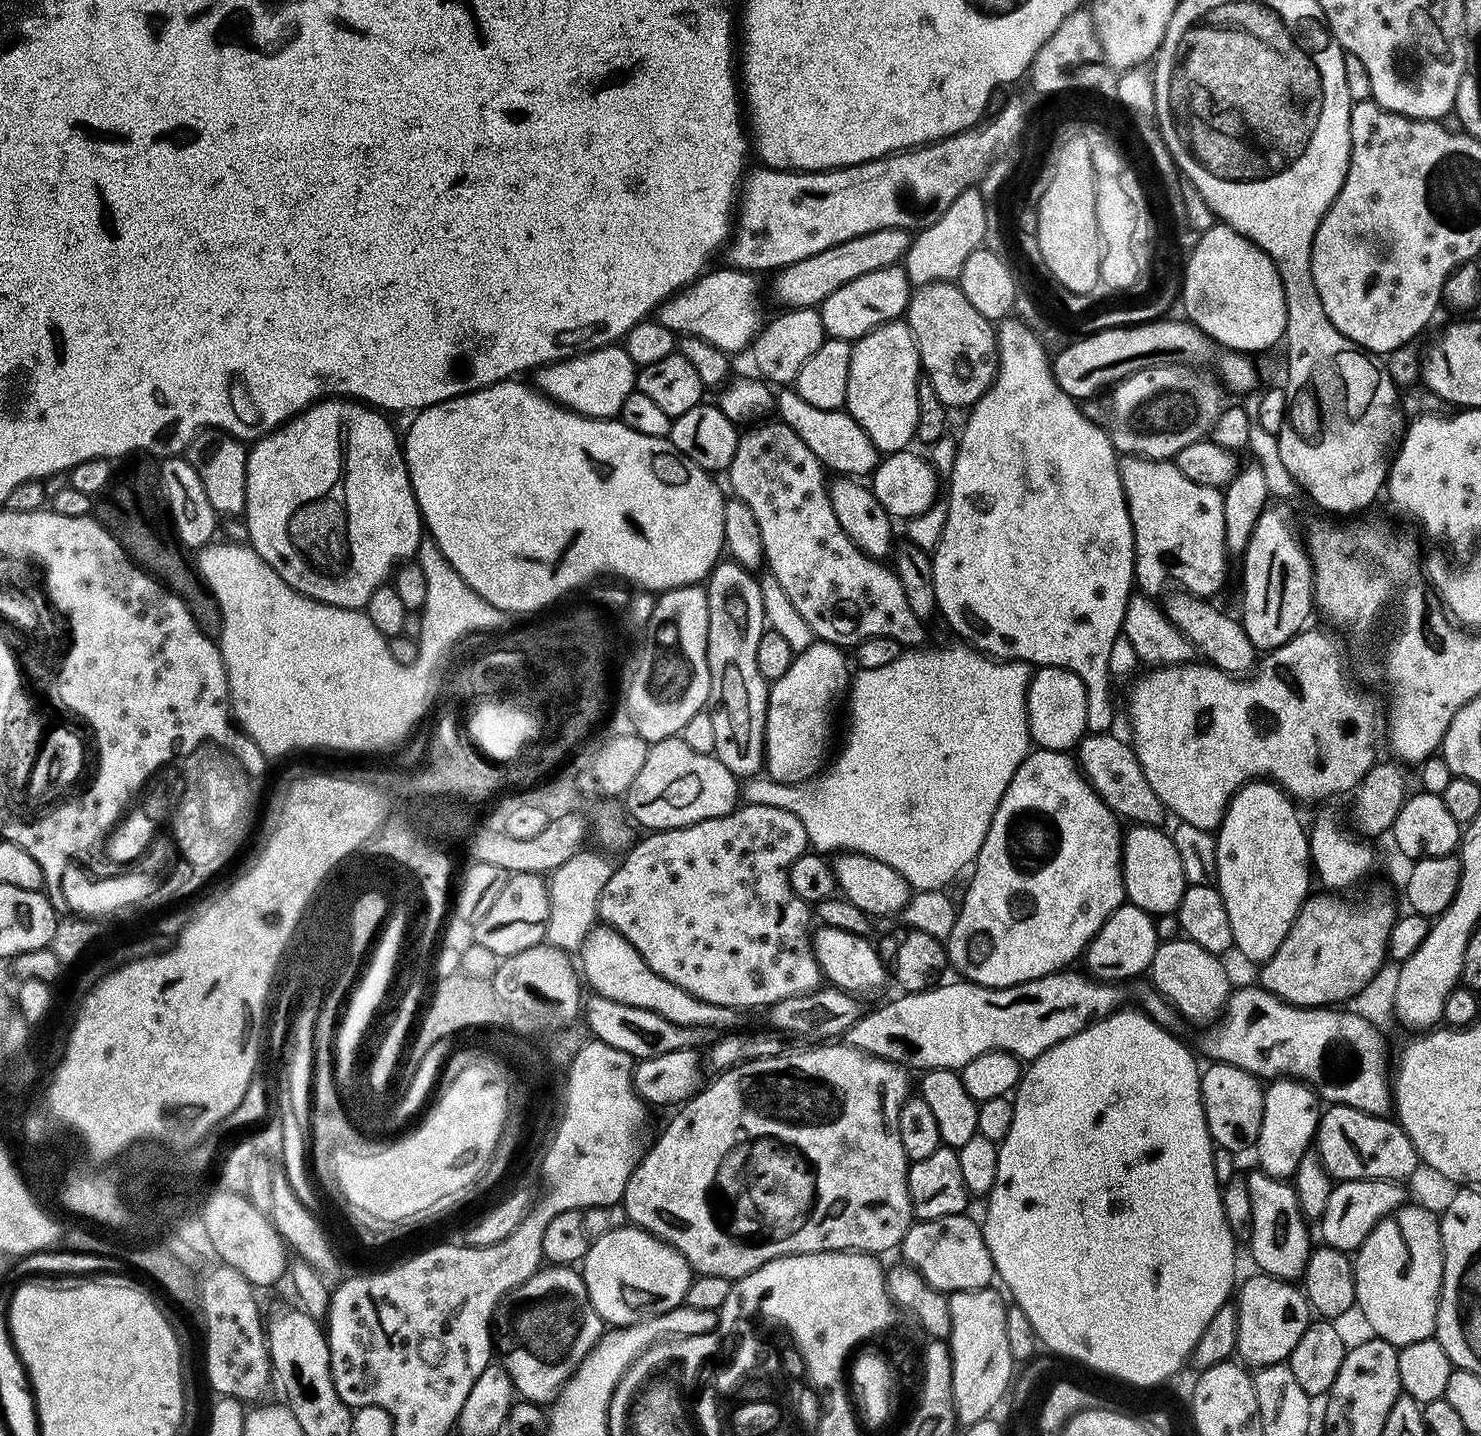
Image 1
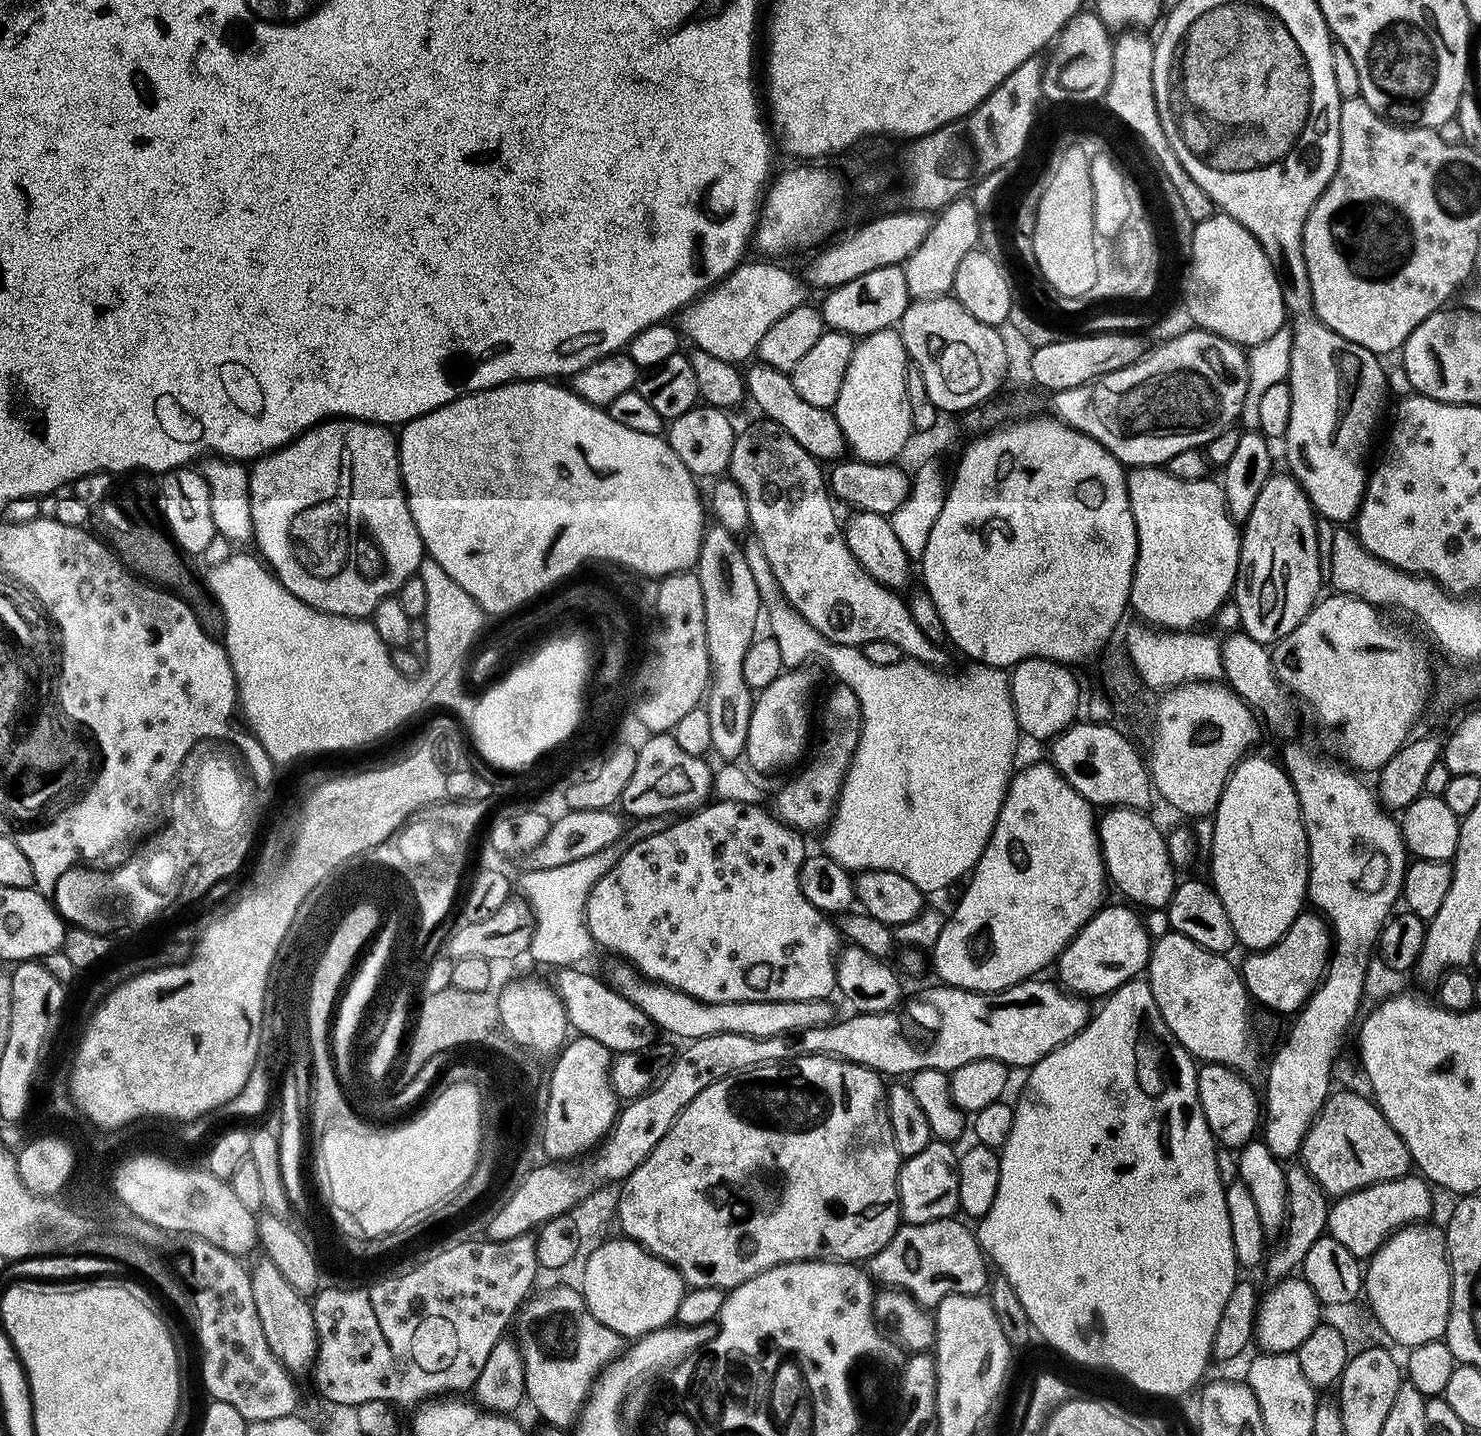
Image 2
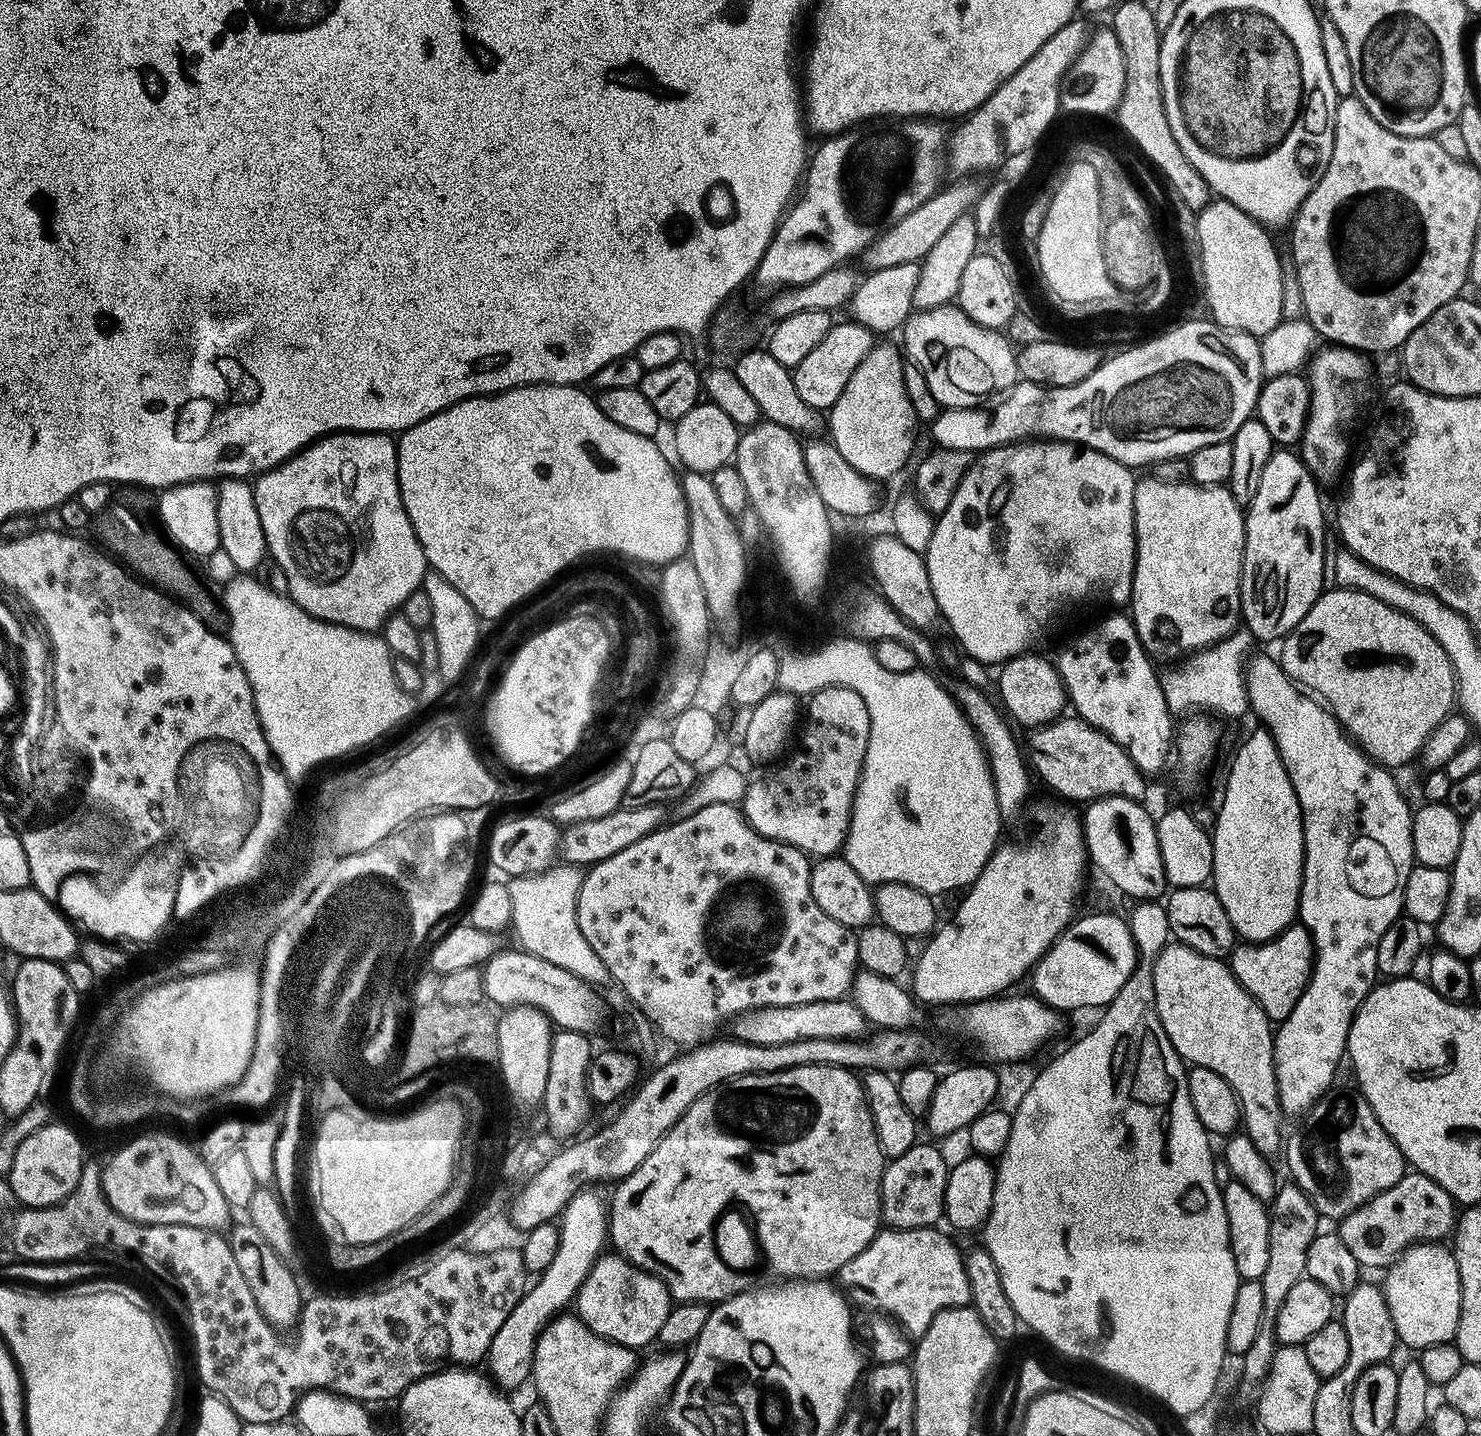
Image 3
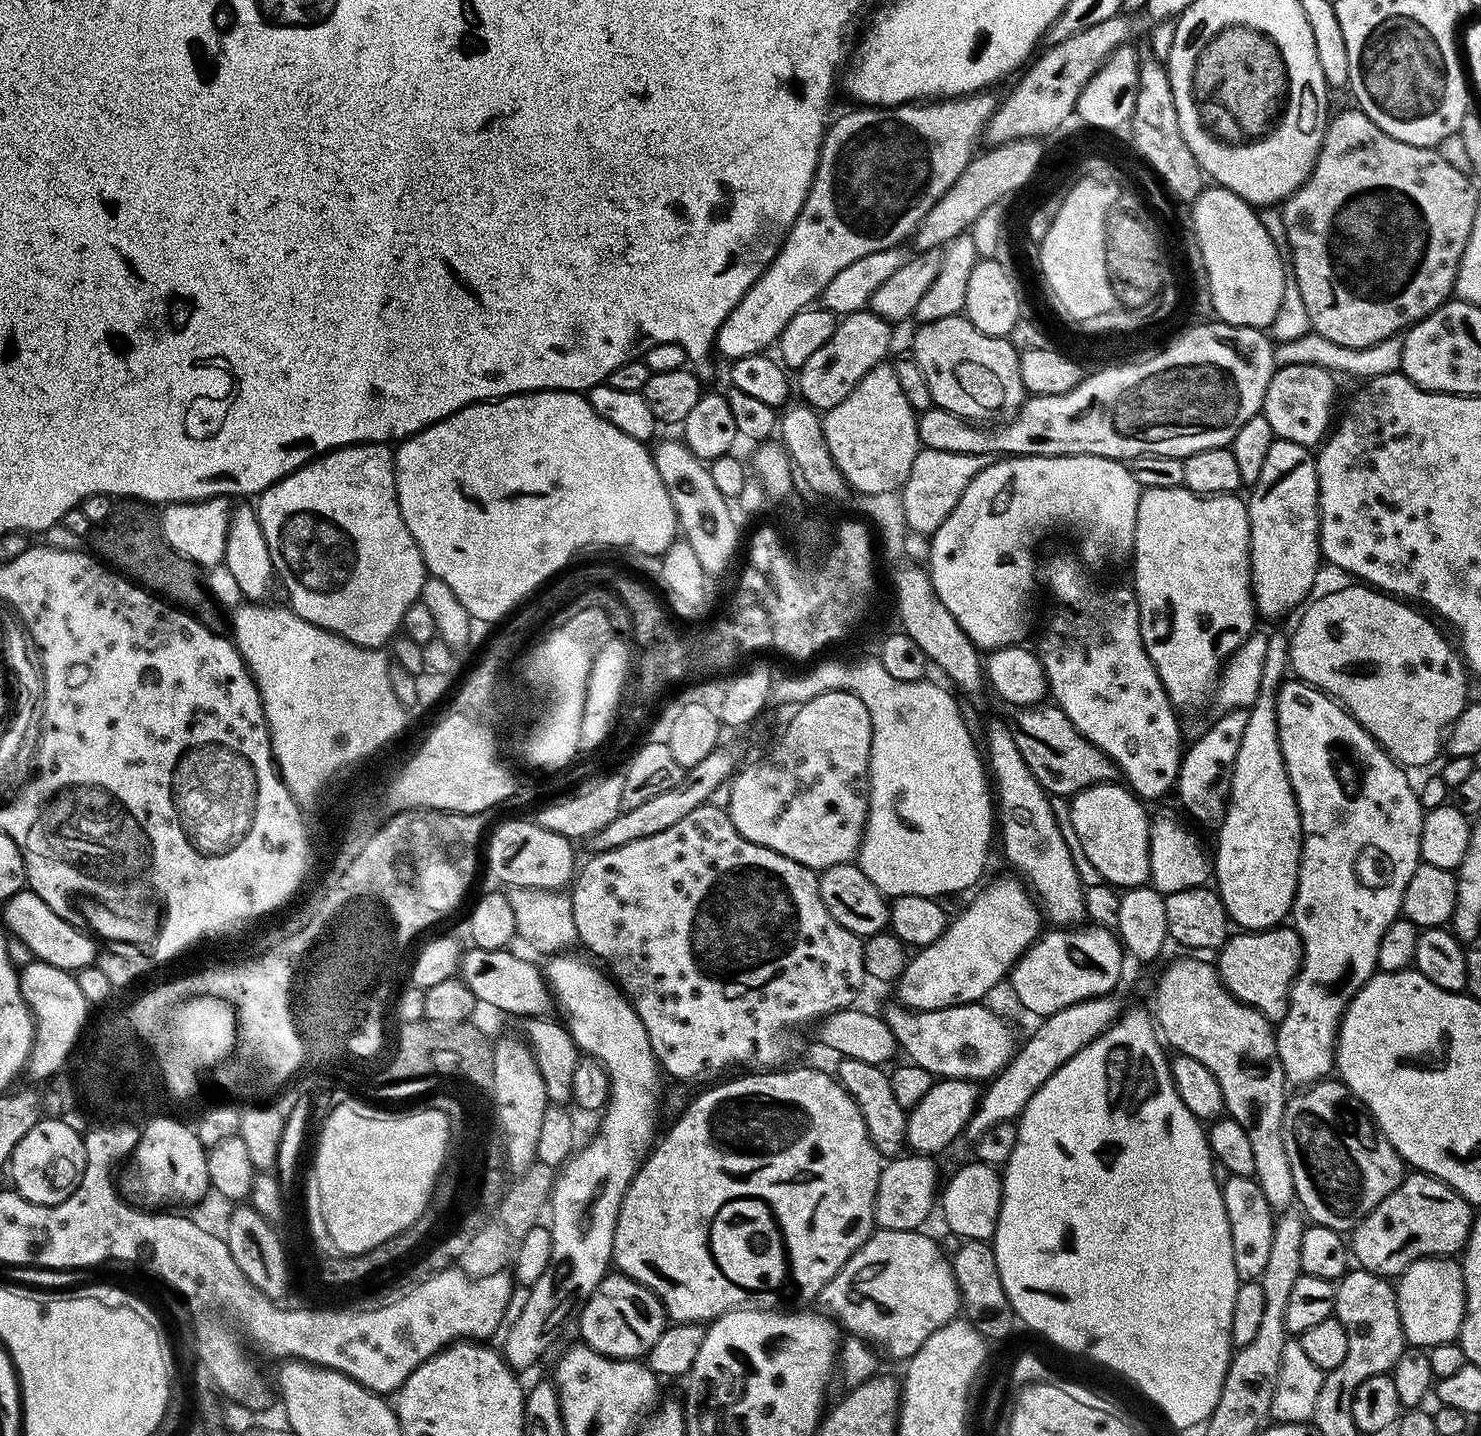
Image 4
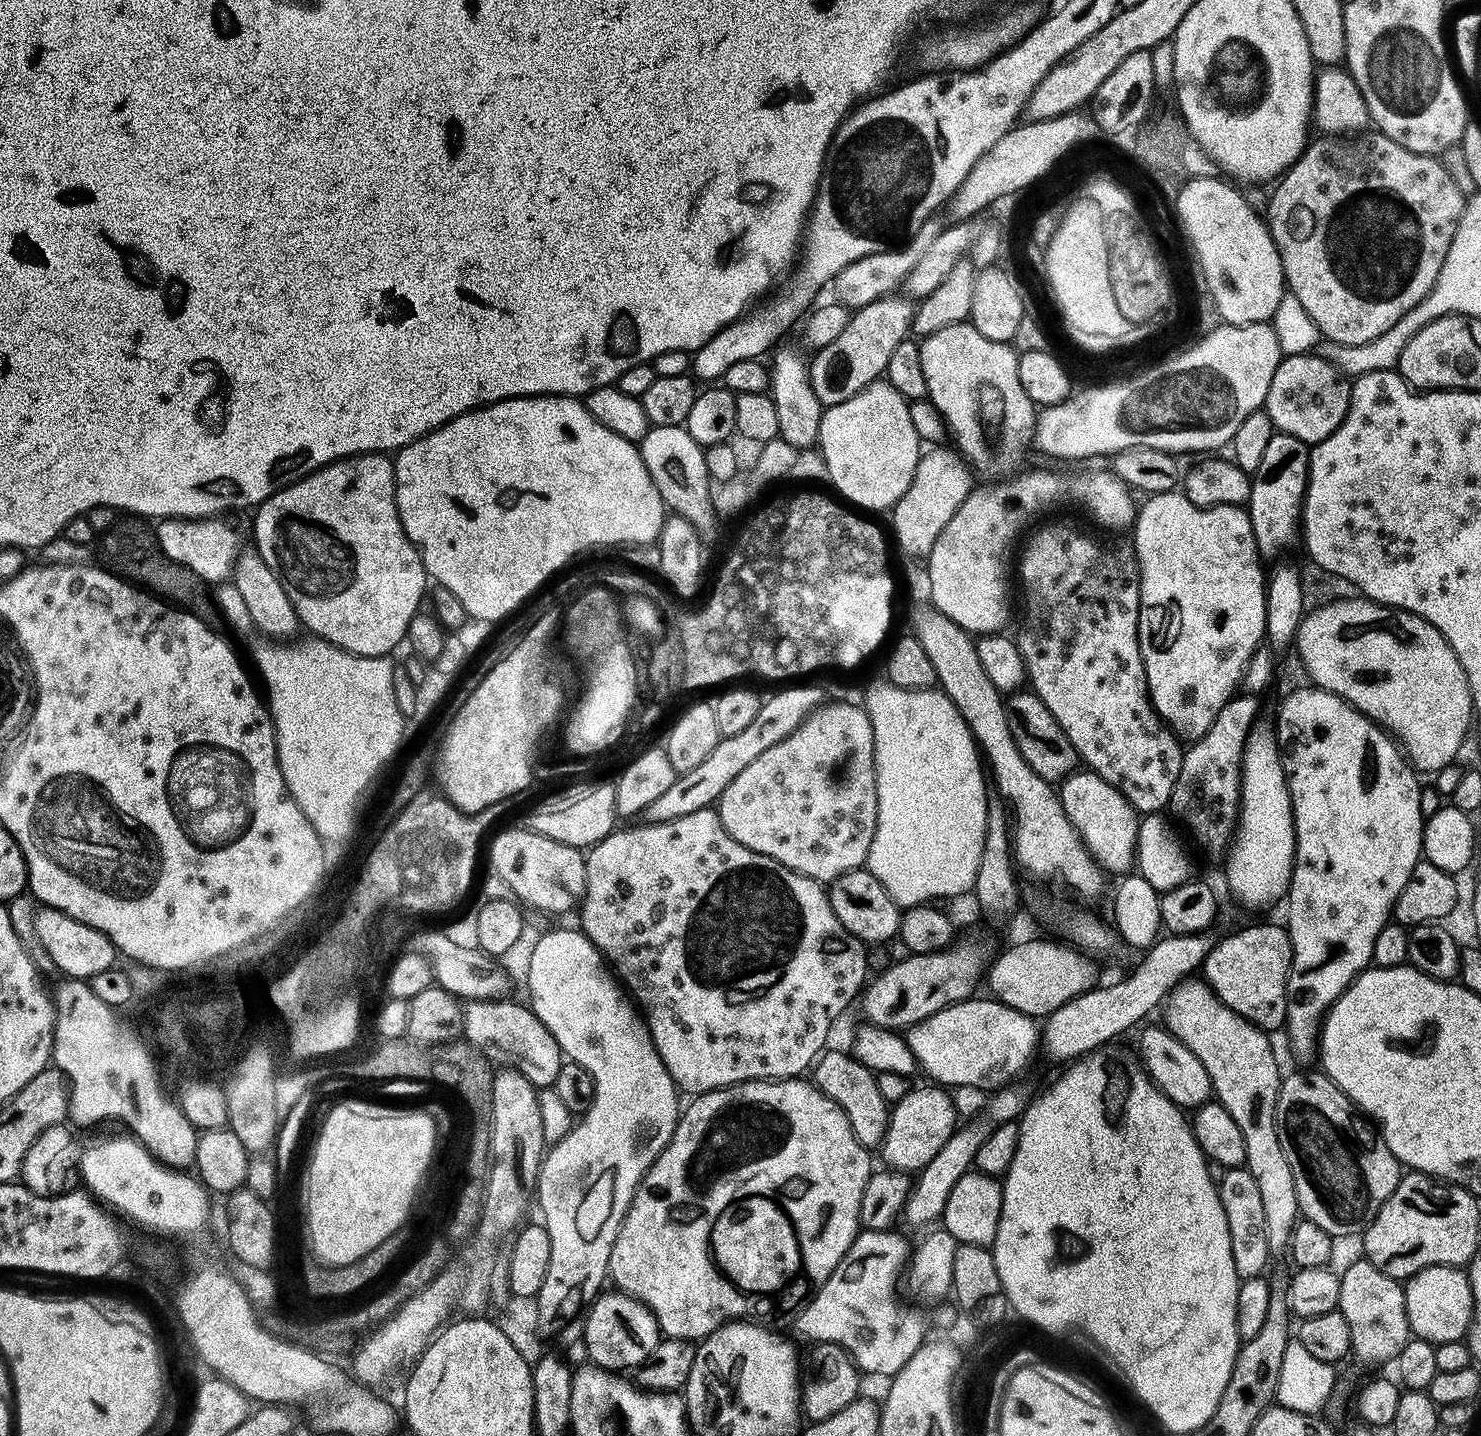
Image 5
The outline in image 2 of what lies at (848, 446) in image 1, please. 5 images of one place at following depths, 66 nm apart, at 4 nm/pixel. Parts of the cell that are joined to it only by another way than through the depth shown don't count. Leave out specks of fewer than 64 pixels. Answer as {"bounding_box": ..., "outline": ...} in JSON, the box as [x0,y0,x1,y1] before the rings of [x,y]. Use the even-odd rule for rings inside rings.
{"bounding_box":[746,362,846,461],"outline":[[[756,362],[752,366],[753,368],[747,369],[746,372],[746,392],[750,400],[764,411],[761,413],[778,426],[782,426],[782,430],[786,430],[786,434],[790,434],[790,438],[794,438],[794,442],[798,442],[798,446],[815,456],[817,461],[839,461],[843,457],[840,455],[844,450],[846,452],[846,441],[835,415],[829,409],[810,406],[806,398],[801,398],[798,390],[794,390],[791,375],[774,370],[768,364]]]}

